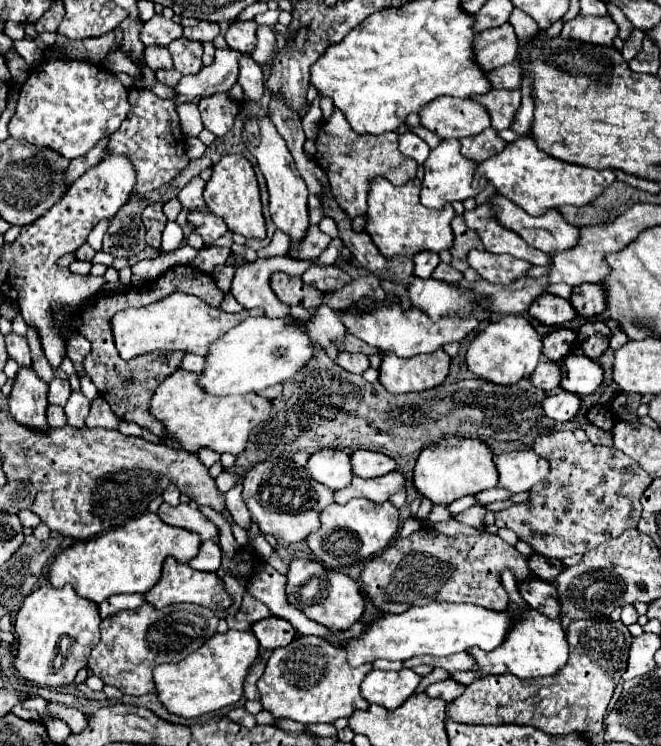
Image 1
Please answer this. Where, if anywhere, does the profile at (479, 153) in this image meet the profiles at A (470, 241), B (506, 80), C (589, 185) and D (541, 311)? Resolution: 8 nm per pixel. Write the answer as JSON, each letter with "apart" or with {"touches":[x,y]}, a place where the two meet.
{"A":"apart","B":"apart","C":{"touches":[494,154]},"D":"apart"}

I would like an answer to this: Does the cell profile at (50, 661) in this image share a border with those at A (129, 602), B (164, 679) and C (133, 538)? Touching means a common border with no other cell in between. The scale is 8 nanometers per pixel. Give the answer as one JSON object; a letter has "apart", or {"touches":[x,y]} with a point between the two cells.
{"A":{"touches":[99,612]},"B":"apart","C":{"touches":[82,597]}}

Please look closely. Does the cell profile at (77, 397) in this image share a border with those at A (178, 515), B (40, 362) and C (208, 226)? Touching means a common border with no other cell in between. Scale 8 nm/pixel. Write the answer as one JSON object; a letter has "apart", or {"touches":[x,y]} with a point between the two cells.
{"A":"apart","B":"apart","C":"apart"}

